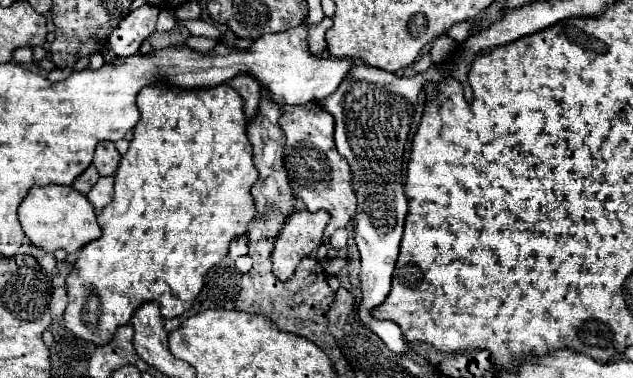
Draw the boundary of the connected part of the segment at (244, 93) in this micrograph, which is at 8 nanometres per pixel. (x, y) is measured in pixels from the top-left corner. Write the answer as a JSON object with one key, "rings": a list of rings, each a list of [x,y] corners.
{"rings":[[[239,73],[235,75],[229,85],[233,85],[235,91],[241,93],[241,97],[245,99],[245,115],[247,119],[253,119],[253,115],[257,113],[257,103],[259,103],[259,83],[255,77],[251,77],[249,73]]]}

